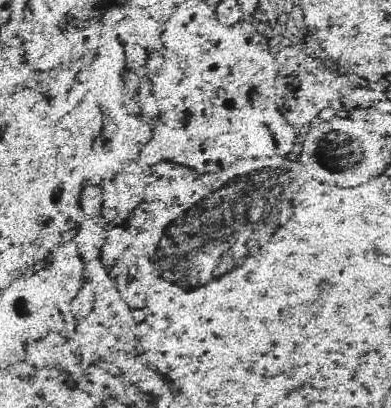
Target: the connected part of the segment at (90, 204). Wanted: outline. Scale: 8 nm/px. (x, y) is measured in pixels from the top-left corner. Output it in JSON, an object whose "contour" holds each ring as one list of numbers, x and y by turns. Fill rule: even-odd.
{"contour":[[93,185,83,187,83,191,81,191,81,207,83,207,87,213,95,213,97,209,101,209,99,197,101,197,101,189,95,189]]}

